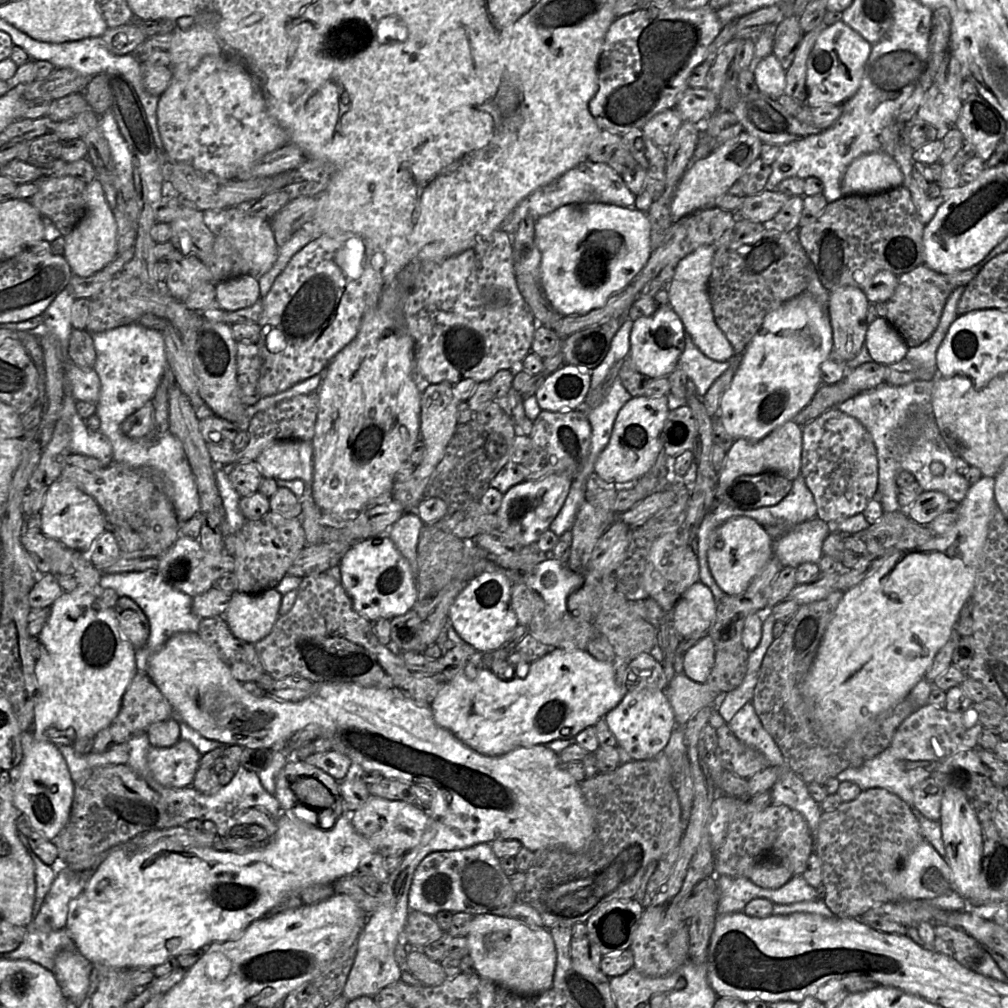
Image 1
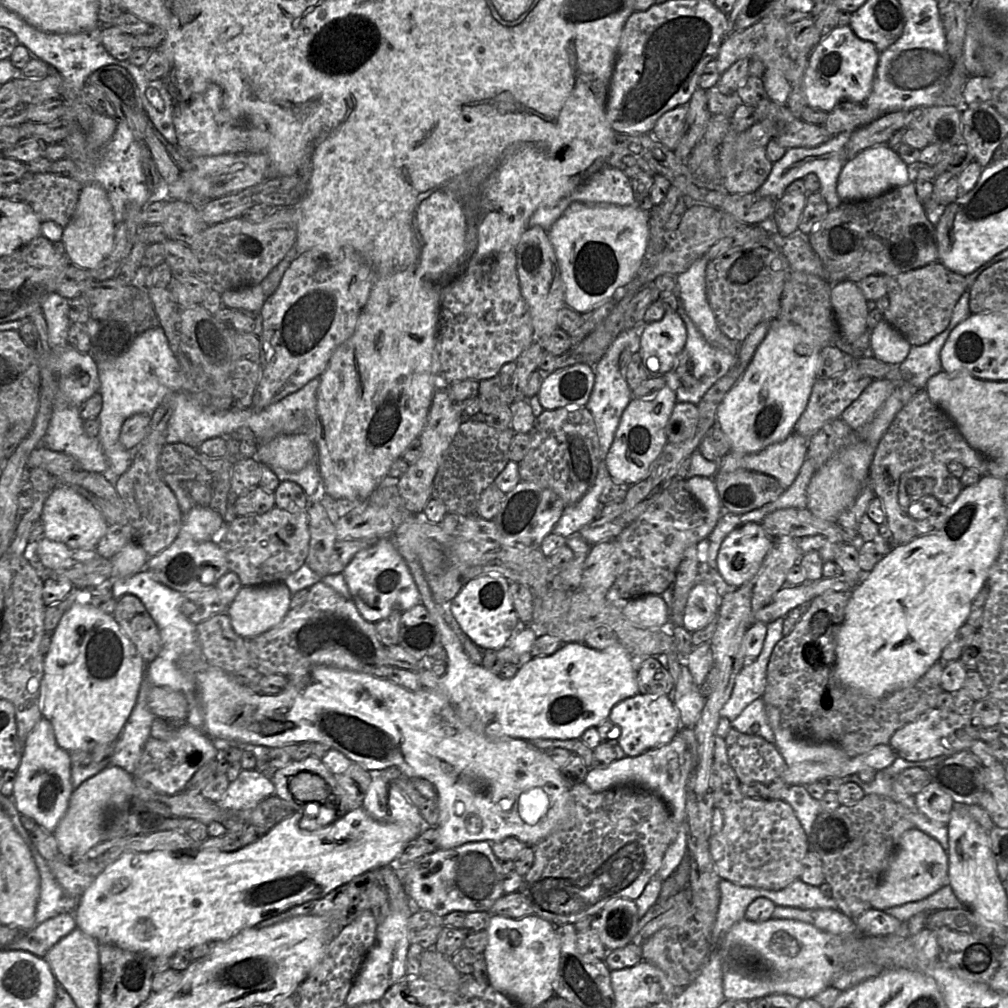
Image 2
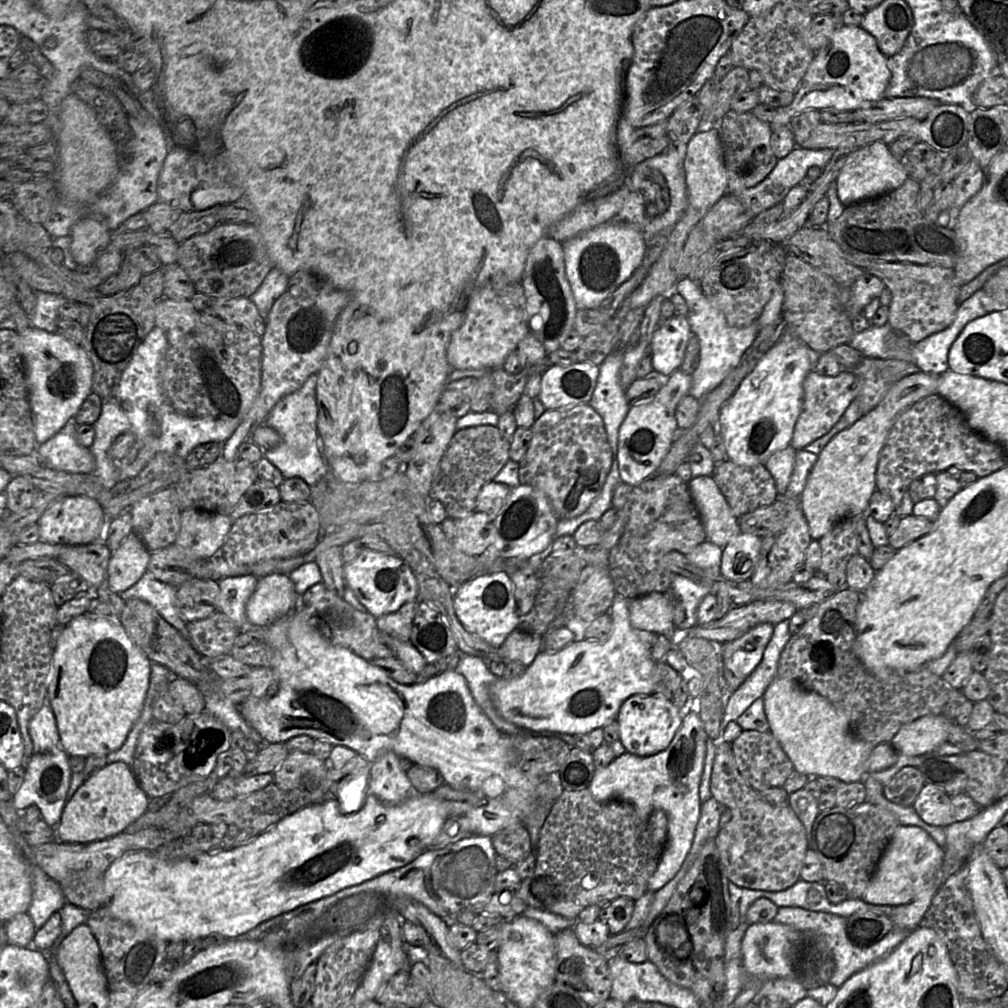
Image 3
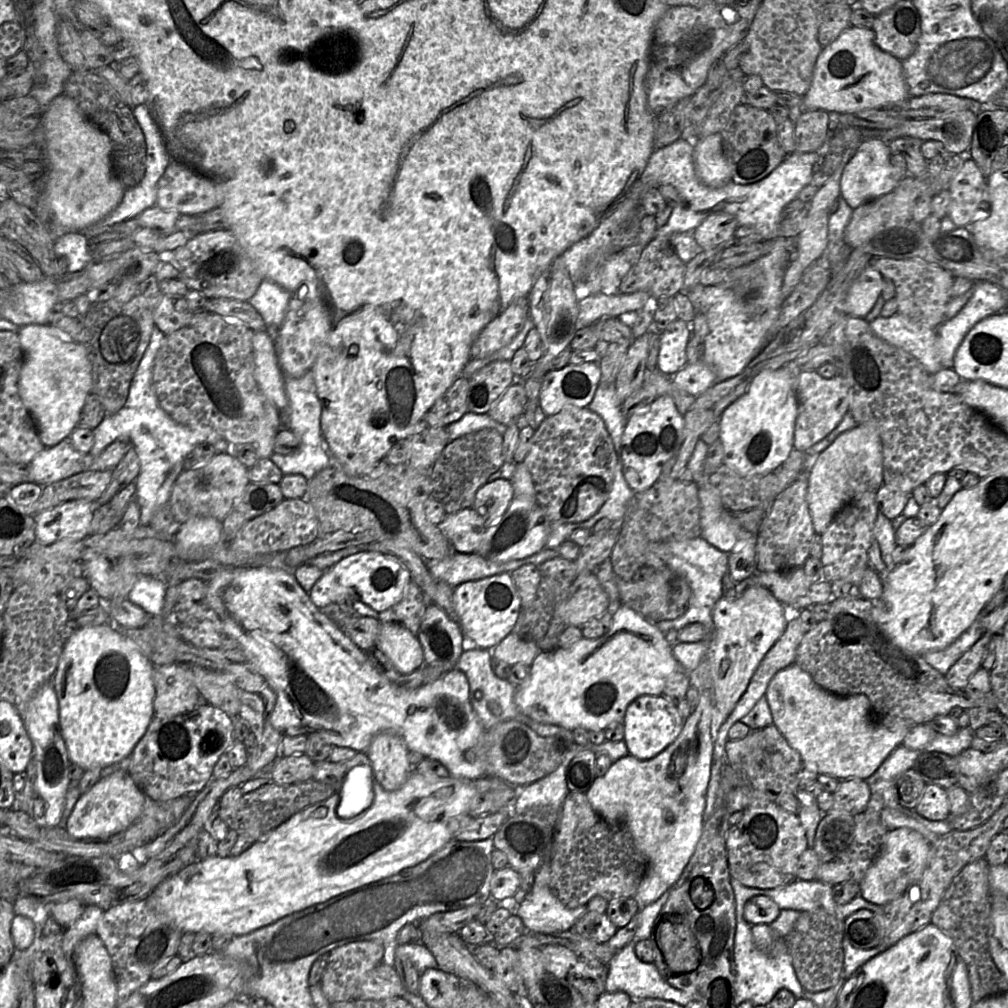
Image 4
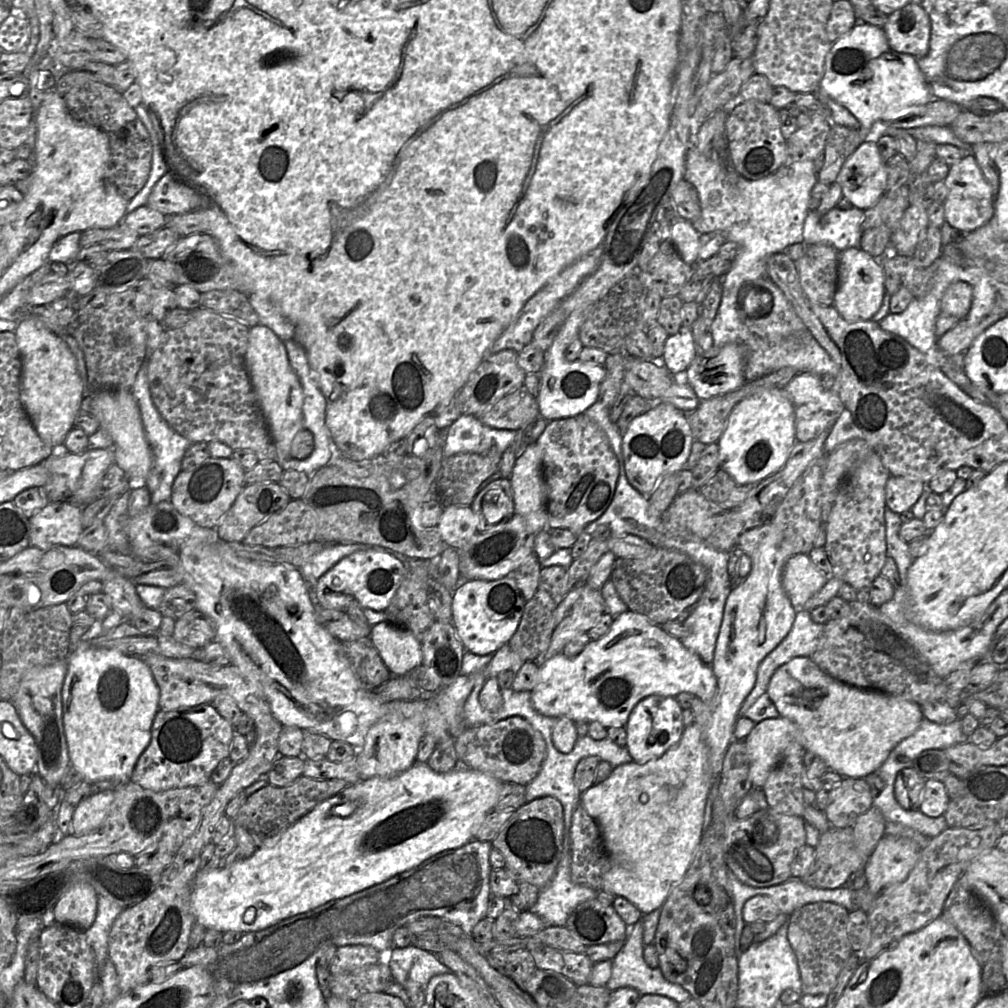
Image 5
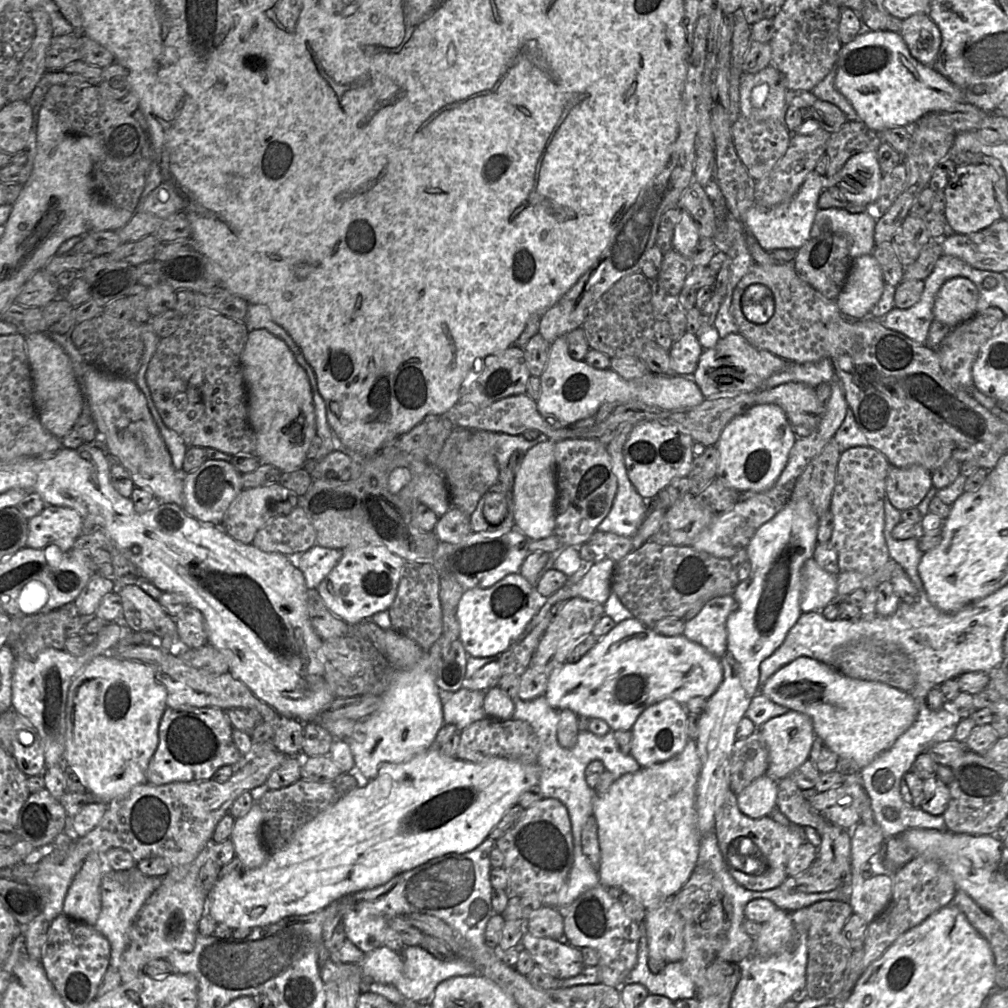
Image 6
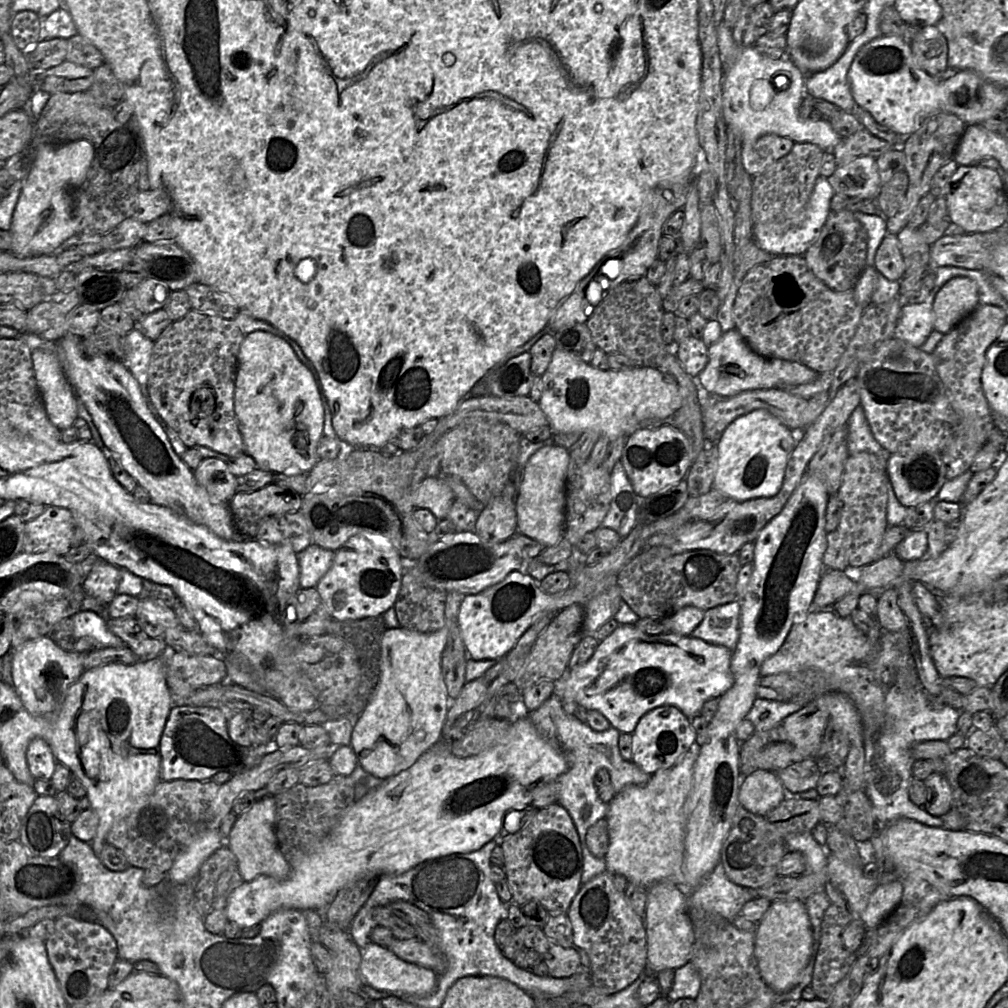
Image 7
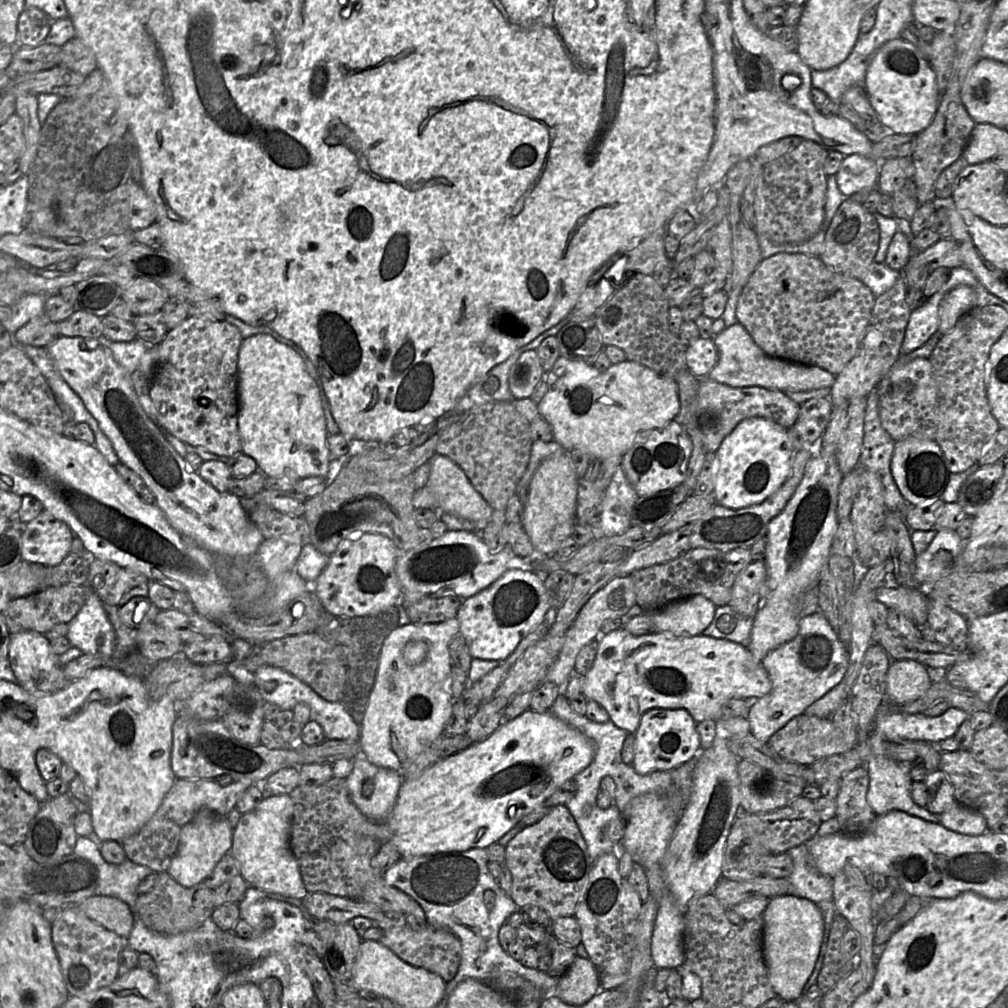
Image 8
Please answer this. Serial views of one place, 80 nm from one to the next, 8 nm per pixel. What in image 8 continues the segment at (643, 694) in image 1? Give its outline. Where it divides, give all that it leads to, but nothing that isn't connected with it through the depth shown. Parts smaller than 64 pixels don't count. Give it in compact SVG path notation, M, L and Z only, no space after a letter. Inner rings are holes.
M652 708L646 711L634 733L634 770L641 775L670 771L693 759L701 747L696 724L685 709Z

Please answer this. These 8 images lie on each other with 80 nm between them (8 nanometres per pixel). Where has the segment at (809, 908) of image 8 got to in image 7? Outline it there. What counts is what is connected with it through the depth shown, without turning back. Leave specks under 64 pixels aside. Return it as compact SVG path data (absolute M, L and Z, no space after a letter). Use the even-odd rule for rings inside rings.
M772 901L757 924L754 943L754 955L766 985L777 993L784 993L795 987L803 977L812 945L813 933L804 901Z

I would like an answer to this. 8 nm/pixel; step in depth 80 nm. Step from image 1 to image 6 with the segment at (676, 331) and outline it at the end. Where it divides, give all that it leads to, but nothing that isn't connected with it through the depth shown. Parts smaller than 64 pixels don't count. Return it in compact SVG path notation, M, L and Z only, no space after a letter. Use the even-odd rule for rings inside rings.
M687 331L669 350L672 369L677 375L693 374L703 351L697 336Z

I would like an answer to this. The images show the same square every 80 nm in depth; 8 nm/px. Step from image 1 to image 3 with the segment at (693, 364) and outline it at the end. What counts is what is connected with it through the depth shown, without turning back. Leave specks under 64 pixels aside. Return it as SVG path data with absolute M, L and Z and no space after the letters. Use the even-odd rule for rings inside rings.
M689 277L677 282L676 291L686 300L688 305L686 318L691 332L698 338L700 344L700 359L692 374L692 385L689 390L689 395L700 401L738 366L742 355L758 335L759 328L757 322L743 328L729 325L723 312L710 303L700 284Z

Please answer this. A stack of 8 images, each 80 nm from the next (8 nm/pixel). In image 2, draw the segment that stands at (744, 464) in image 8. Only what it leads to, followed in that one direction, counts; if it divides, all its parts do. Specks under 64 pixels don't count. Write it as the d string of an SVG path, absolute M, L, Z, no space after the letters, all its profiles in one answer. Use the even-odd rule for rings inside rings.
M773 320L765 338L735 385L727 392L717 410L717 424L727 436L731 451L737 454L759 452L786 439L805 410L814 382L818 378L820 353L824 347L817 336L790 322Z

